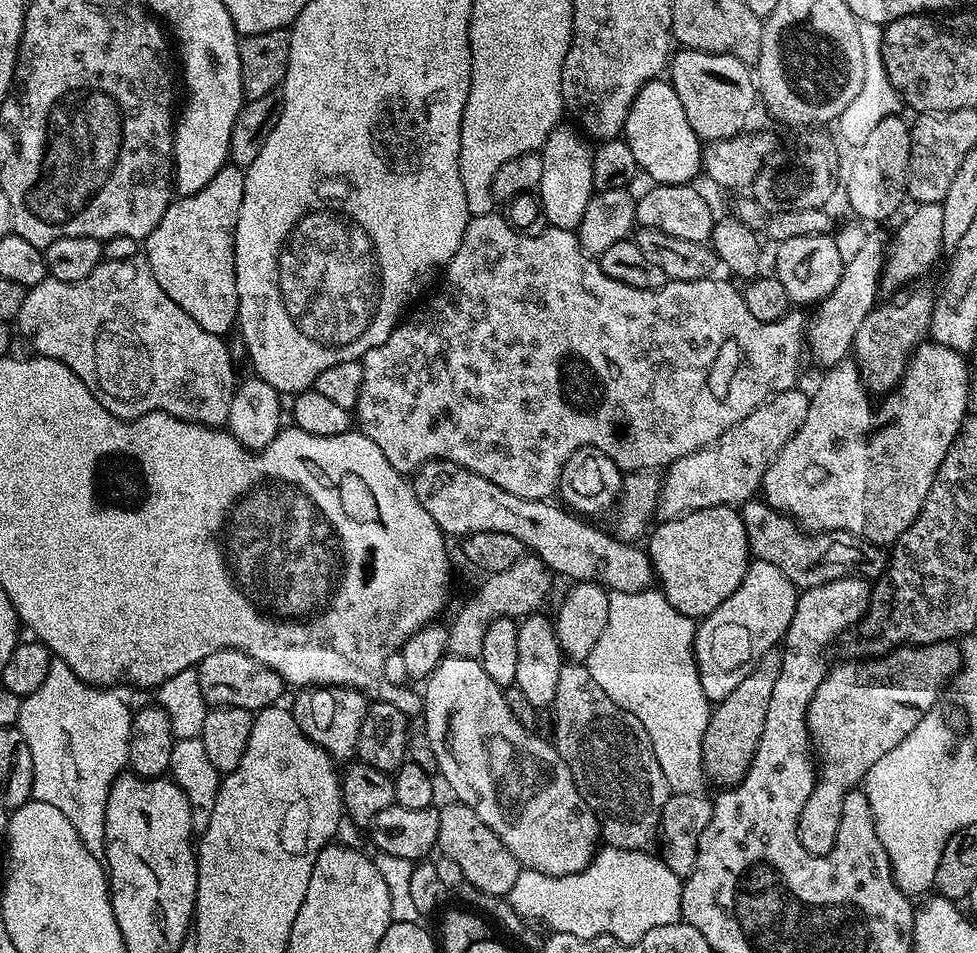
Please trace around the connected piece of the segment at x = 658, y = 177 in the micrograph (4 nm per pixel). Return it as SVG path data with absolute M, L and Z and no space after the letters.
M657 78L642 86L642 90L630 106L630 114L624 123L622 138L630 146L630 151L634 153L637 169L643 175L645 172L656 184L692 184L695 176L701 175L702 141L690 127L686 110L682 110L682 102L667 79Z

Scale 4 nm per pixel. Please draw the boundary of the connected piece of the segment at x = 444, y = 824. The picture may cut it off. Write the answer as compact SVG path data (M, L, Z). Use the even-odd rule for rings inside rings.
M459 802L451 803L440 808L439 851L462 869L469 885L472 883L478 891L485 892L488 896L507 897L514 882L518 882L522 866L514 858L514 854L506 850L498 834L494 834L494 830L490 830L490 826L486 826L486 822L482 822L482 818L478 818L478 814L470 810L470 806Z

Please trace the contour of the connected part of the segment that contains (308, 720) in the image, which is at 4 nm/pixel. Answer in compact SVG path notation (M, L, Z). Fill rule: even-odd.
M312 686L301 692L304 693L290 704L290 711L302 734L323 748L333 761L351 761L356 756L358 730L362 730L362 718L368 713L369 697L357 688L339 686Z

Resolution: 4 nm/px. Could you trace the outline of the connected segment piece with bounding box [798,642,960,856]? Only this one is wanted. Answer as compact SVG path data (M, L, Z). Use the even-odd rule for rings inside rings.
M952 642L905 646L884 656L859 659L853 664L840 664L837 668L835 665L816 688L808 707L808 735L814 741L818 775L813 792L802 808L798 831L800 844L811 856L830 854L838 838L838 826L842 822L844 800L848 793L863 781L864 775L870 770L870 766L874 766L874 762L886 758L886 754L890 754L890 750L894 750L898 742L902 742L919 724L925 723L940 696L940 687L944 683L945 687L960 671L960 649Z

